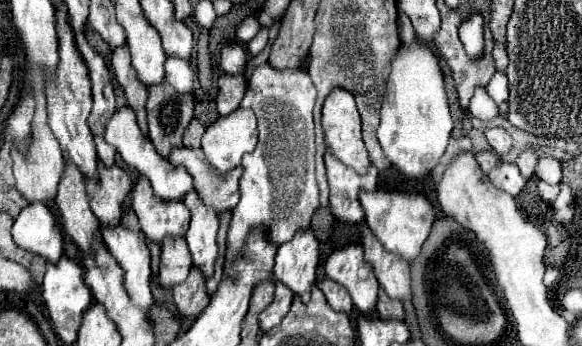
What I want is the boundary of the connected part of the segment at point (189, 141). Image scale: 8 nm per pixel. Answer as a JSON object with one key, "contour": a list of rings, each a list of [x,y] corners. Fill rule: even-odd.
{"contour":[[[193,118],[193,120],[191,120],[191,124],[189,124],[189,128],[185,130],[183,144],[185,144],[185,146],[193,146],[193,148],[201,148],[201,146],[199,146],[199,142],[201,142],[203,132],[205,132],[205,128],[201,126],[201,122],[197,122],[197,120]]]}

